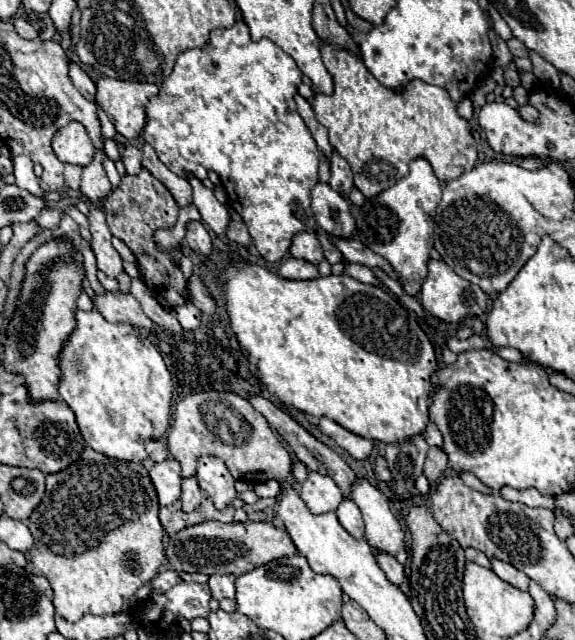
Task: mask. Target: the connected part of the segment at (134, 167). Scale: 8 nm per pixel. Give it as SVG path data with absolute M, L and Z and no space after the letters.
M128 144L126 150L122 152L122 162L124 162L126 172L134 176L134 174L138 174L142 170L142 152L136 146Z

